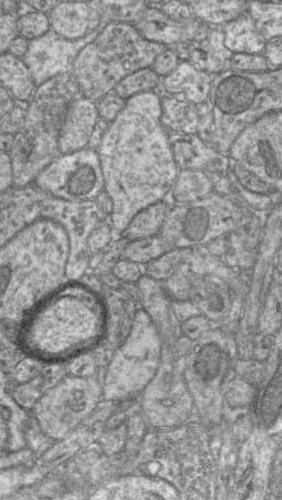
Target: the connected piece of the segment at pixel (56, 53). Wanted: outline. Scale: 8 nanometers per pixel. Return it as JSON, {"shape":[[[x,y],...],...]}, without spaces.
{"shape":[[[101,17],[95,30],[76,40],[66,39],[51,29],[29,40],[28,49],[21,59],[27,66],[35,86],[38,87],[59,74],[72,72],[80,51],[92,43],[110,22],[106,17]]]}

